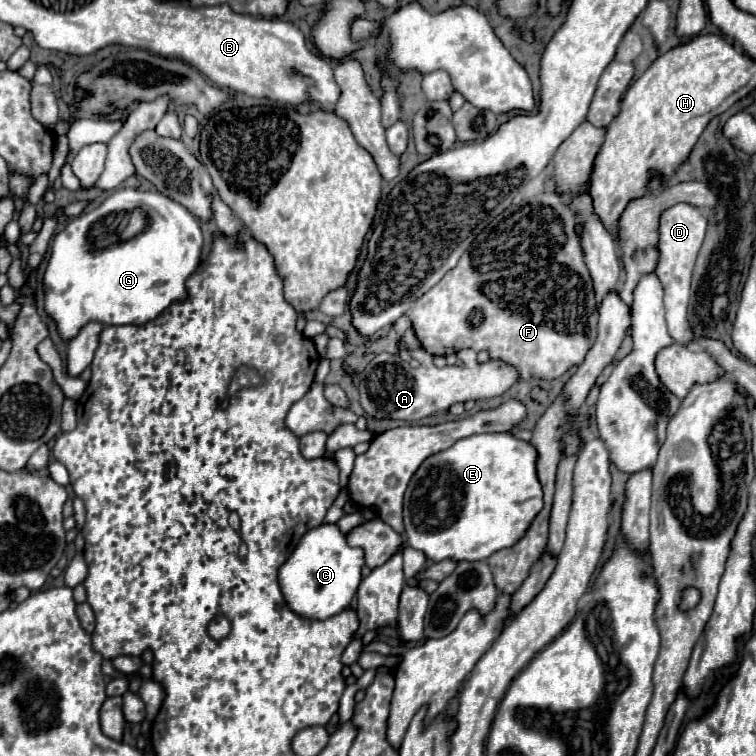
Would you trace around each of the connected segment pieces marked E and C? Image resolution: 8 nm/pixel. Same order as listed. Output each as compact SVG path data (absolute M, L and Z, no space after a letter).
M473 434L451 448L429 456L413 474L403 506L407 544L421 550L431 562L487 560L493 552L513 546L543 508L543 492L537 480L537 450L511 434Z
M335 524L311 528L279 570L279 586L283 598L291 612L303 618L331 618L351 604L361 582L363 564L363 550L351 548L345 540L345 534Z

